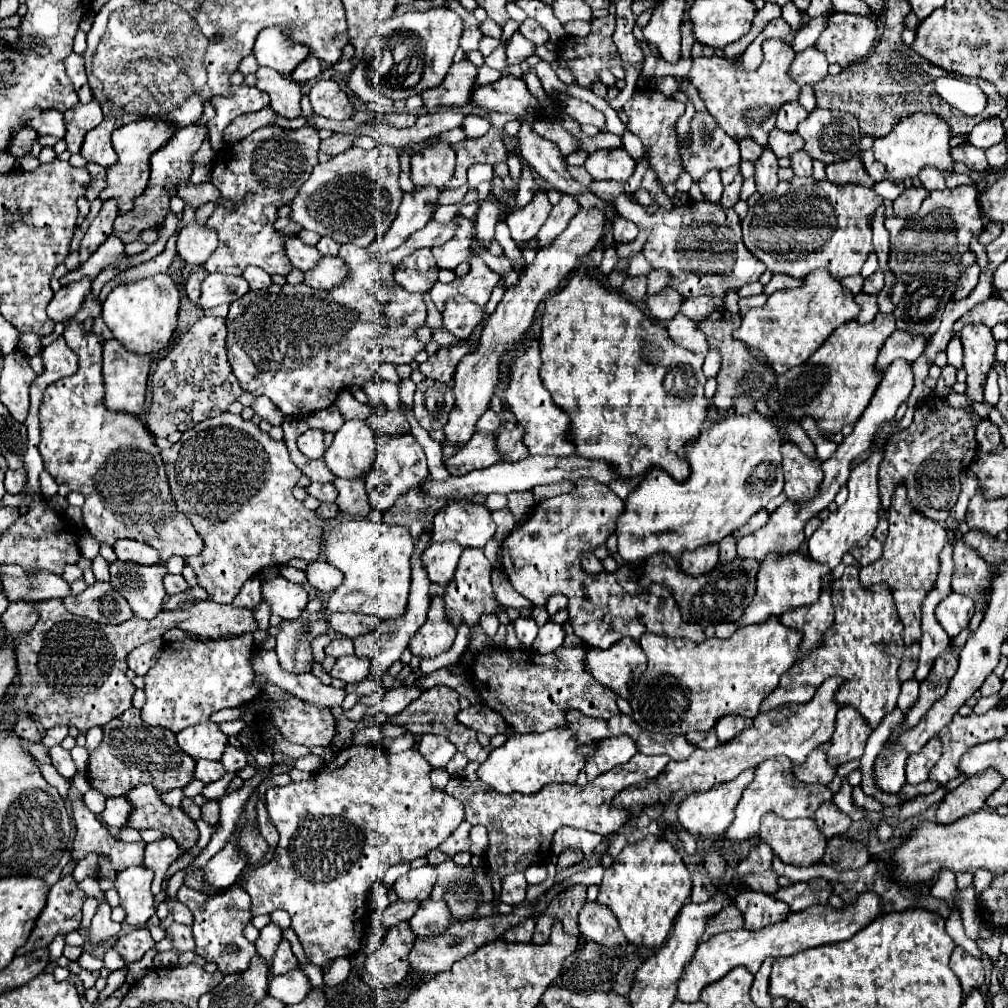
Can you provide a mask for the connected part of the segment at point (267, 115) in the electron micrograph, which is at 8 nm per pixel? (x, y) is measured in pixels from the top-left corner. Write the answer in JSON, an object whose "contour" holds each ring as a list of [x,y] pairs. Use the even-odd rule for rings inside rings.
{"contour":[[[269,105],[263,107],[263,109],[257,111],[257,113],[241,115],[239,119],[235,119],[235,121],[227,127],[227,131],[225,131],[225,141],[231,141],[231,143],[241,141],[243,137],[251,135],[251,133],[257,131],[259,127],[265,127],[265,125],[273,123],[275,119],[279,119],[279,115],[277,115]]]}

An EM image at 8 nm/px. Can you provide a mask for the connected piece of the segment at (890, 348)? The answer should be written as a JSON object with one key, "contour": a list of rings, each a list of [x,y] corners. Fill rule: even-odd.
{"contour":[[[895,331],[881,347],[877,367],[885,369],[899,357],[907,361],[915,361],[923,353],[923,349],[925,349],[923,335],[907,335],[907,331]]]}

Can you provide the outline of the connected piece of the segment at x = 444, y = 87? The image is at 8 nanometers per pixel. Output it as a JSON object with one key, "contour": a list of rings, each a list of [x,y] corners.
{"contour":[[[469,59],[453,63],[439,87],[433,87],[433,89],[427,89],[421,93],[423,103],[429,109],[465,105],[475,77],[477,77],[477,67]]]}

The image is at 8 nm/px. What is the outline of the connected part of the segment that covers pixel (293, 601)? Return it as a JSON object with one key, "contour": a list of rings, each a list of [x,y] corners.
{"contour":[[[283,577],[263,581],[261,591],[263,599],[271,607],[271,613],[279,615],[281,619],[297,619],[303,613],[305,603],[309,601],[305,599],[305,589],[301,585],[295,585]]]}

